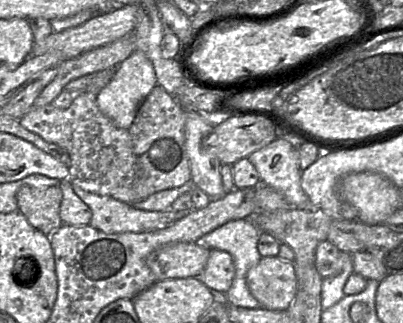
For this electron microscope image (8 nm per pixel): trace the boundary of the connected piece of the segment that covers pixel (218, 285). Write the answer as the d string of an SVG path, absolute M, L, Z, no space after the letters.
M210 249L209 258L198 278L211 290L227 292L235 277L232 256L225 251Z

